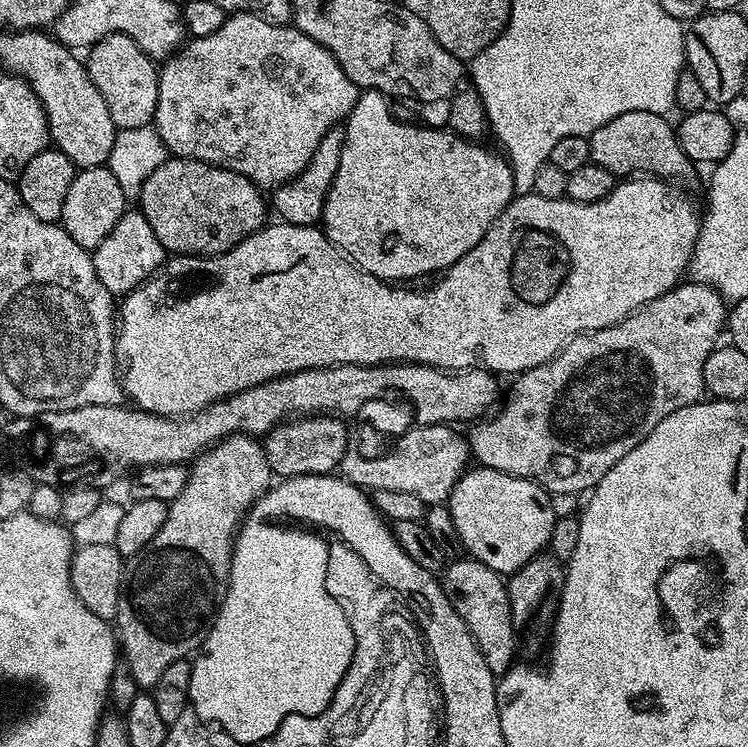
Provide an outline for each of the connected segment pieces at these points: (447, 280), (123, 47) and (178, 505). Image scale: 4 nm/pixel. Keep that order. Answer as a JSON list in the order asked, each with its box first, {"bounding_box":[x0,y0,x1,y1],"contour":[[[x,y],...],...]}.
[{"bounding_box":[116,178,702,418],"contour":[[[624,178],[617,183],[616,189],[606,194],[606,198],[589,204],[567,198],[551,200],[548,196],[536,196],[537,194],[517,195],[508,205],[508,209],[492,223],[482,242],[478,242],[478,246],[474,246],[474,250],[467,252],[461,260],[454,262],[452,267],[437,279],[441,280],[433,288],[424,288],[421,292],[415,292],[412,286],[397,286],[364,272],[340,249],[333,246],[323,231],[316,226],[307,228],[283,222],[269,223],[253,236],[246,237],[229,252],[223,252],[221,256],[173,255],[165,259],[160,269],[147,282],[139,284],[134,291],[119,301],[116,355],[122,369],[122,387],[127,399],[144,412],[153,412],[156,416],[183,418],[250,386],[258,386],[262,382],[291,372],[301,372],[307,368],[329,368],[335,364],[411,362],[449,370],[475,368],[479,365],[493,374],[529,372],[539,364],[553,360],[573,336],[617,324],[618,321],[625,320],[630,313],[637,312],[643,304],[650,303],[654,298],[666,294],[681,283],[682,277],[688,271],[688,263],[700,233],[702,216],[699,211],[696,213],[691,198],[680,188],[683,187],[659,178]]]},{"bounding_box":[86,33,160,129],"contour":[[[114,33],[102,38],[90,48],[86,56],[88,76],[98,86],[98,94],[102,94],[102,102],[106,102],[106,110],[110,110],[110,118],[114,118],[117,129],[147,128],[155,121],[158,106],[158,82],[160,74],[157,61],[148,57],[134,39],[124,33]]]},{"bounding_box":[114,434,274,690],"contour":[[[247,434],[225,436],[191,461],[186,486],[178,498],[168,504],[162,530],[158,530],[158,534],[138,550],[138,554],[127,557],[114,628],[118,633],[122,660],[128,664],[140,690],[151,690],[170,662],[191,657],[203,645],[228,589],[236,534],[256,499],[263,496],[273,483],[274,474],[266,462],[263,443],[257,437]]]}]

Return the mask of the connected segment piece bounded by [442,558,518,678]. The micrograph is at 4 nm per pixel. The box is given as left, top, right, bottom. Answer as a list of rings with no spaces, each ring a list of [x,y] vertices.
[[[456,558],[447,565],[442,580],[448,595],[452,598],[454,610],[458,610],[462,622],[466,622],[474,642],[478,642],[478,650],[482,650],[482,658],[486,658],[486,666],[490,666],[492,675],[497,678],[506,675],[513,664],[517,663],[518,656],[516,628],[512,625],[514,617],[510,610],[505,577],[490,570],[490,566],[486,566],[480,560]]]

